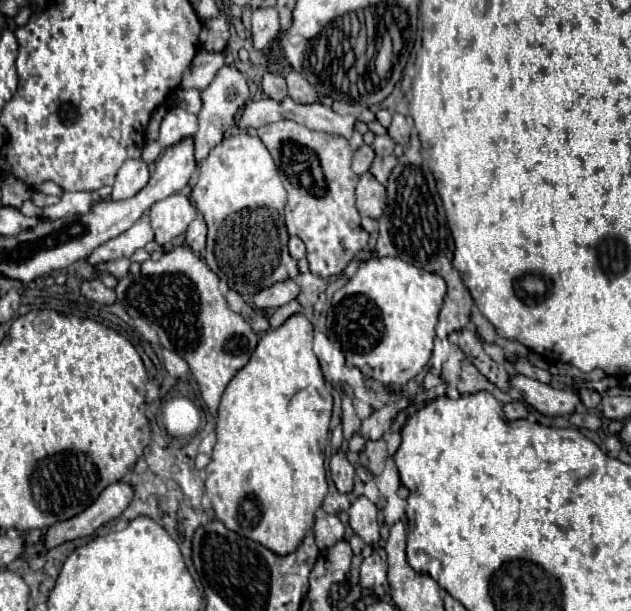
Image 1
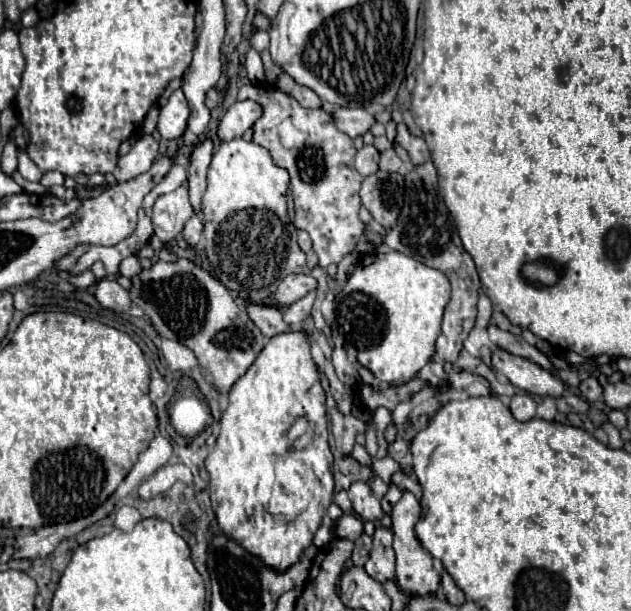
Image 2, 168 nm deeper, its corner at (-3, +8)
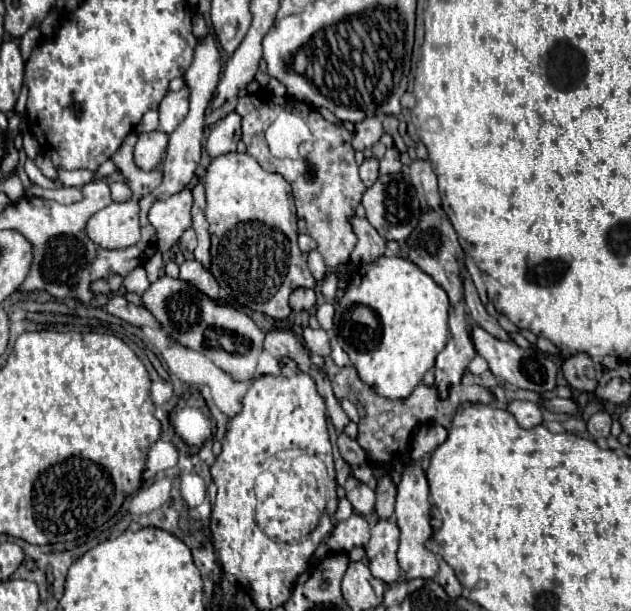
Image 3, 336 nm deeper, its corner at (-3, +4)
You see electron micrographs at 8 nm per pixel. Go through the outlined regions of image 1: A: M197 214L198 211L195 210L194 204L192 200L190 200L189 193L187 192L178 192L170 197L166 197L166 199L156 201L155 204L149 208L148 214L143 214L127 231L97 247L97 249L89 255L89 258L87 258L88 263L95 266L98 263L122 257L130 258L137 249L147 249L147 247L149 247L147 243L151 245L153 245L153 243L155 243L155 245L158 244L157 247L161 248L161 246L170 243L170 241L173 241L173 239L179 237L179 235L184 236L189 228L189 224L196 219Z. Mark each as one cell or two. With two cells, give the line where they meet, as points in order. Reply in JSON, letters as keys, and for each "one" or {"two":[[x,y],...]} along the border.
{"A":{"two":[[148,214],[151,228],[154,242]]}}

